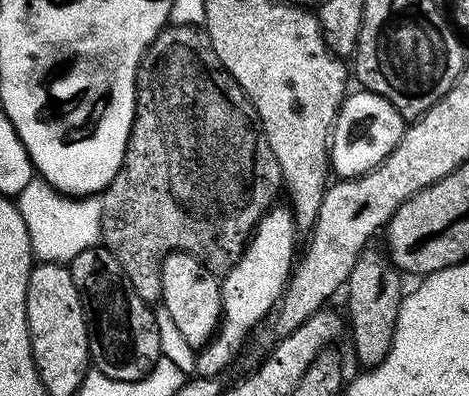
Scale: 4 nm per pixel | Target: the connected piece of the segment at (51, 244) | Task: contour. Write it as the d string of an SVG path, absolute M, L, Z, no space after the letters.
M36 178L16 197L24 226L28 226L31 253L41 263L69 265L84 250L102 238L102 202L97 195L75 198L60 193L47 180Z

